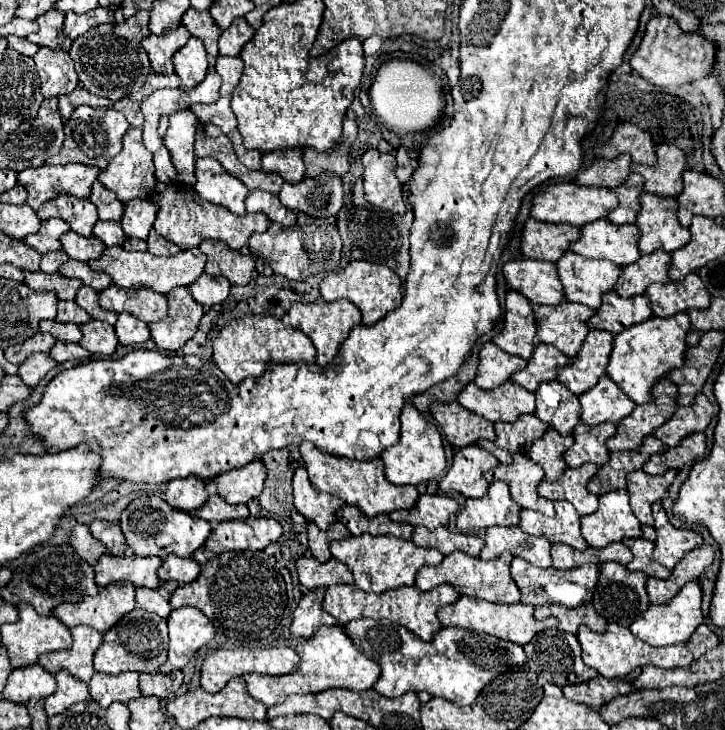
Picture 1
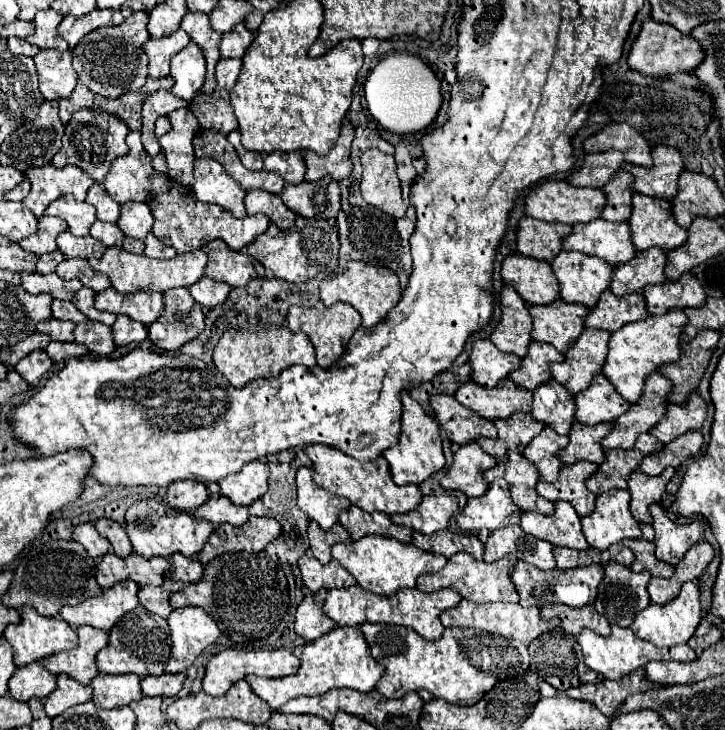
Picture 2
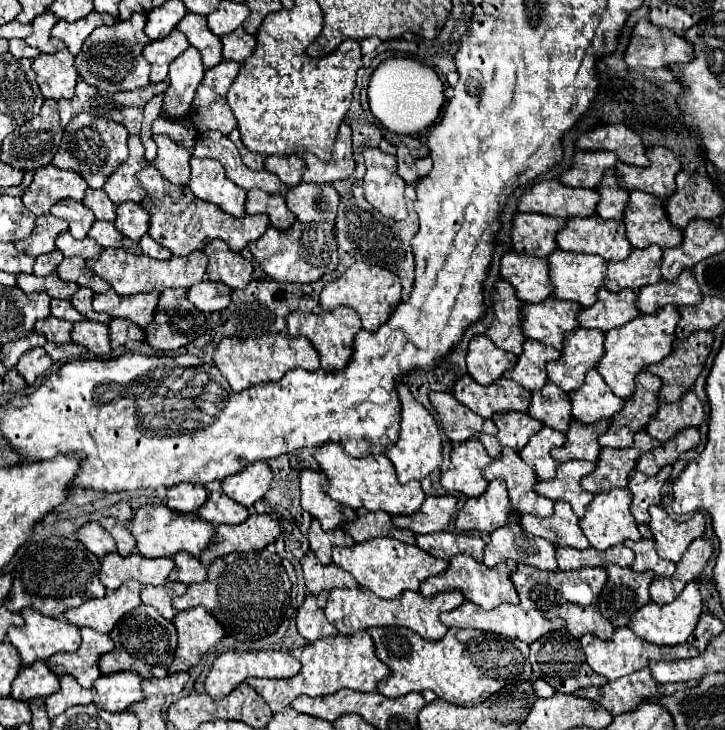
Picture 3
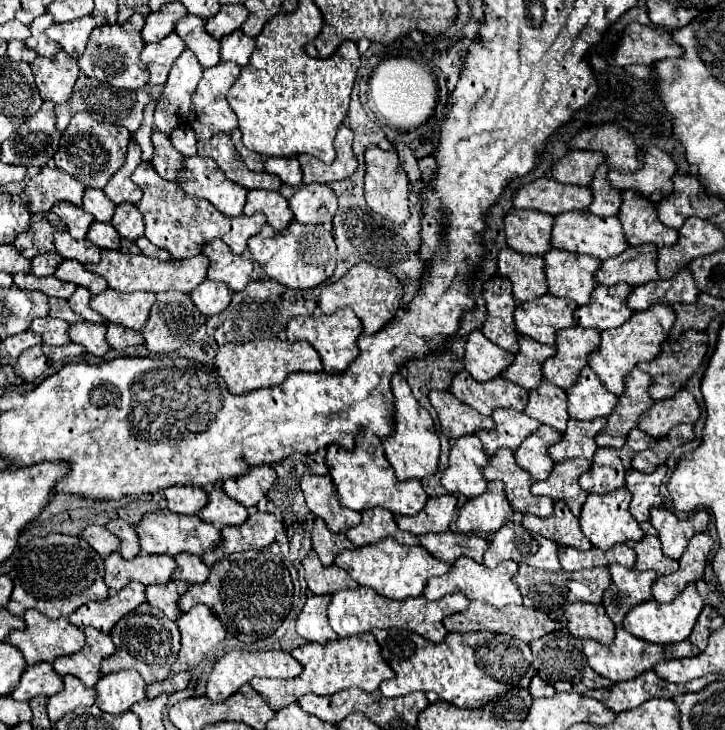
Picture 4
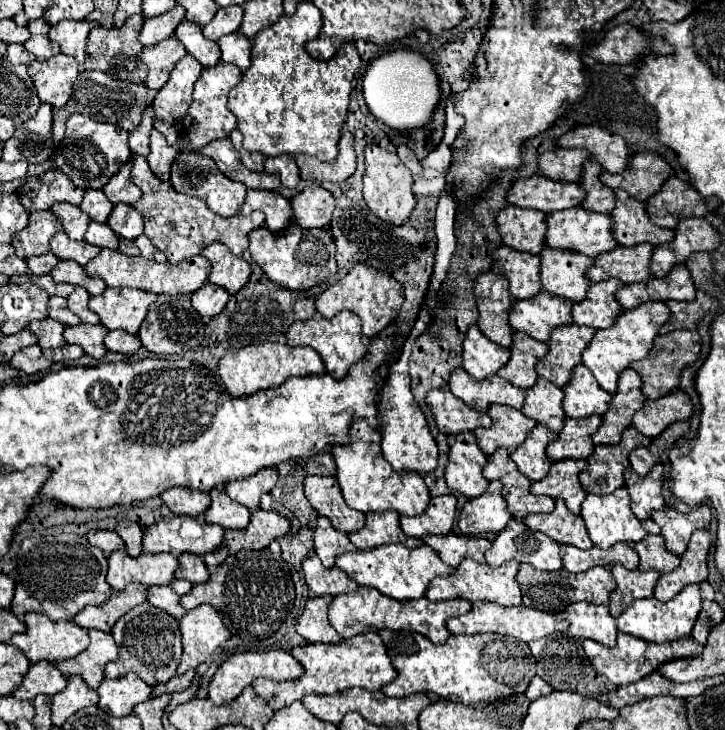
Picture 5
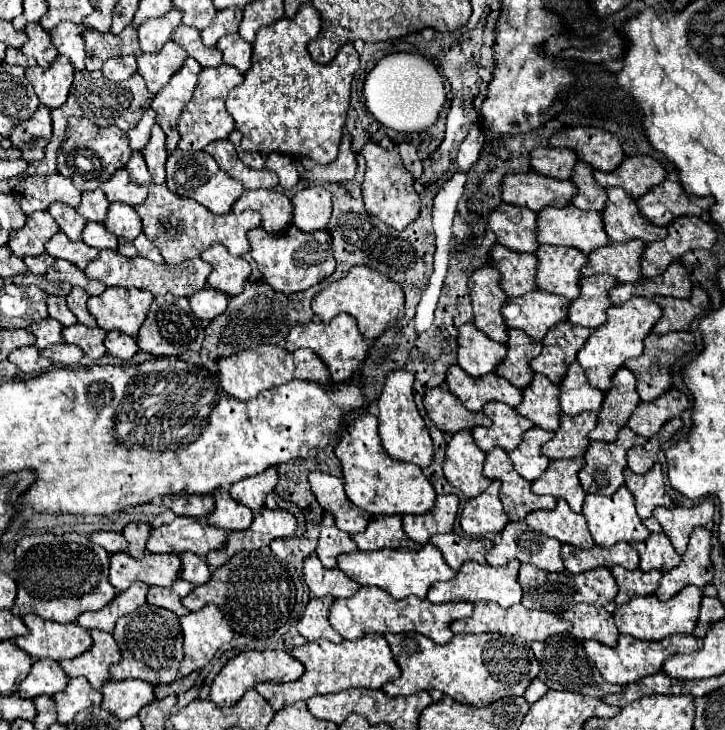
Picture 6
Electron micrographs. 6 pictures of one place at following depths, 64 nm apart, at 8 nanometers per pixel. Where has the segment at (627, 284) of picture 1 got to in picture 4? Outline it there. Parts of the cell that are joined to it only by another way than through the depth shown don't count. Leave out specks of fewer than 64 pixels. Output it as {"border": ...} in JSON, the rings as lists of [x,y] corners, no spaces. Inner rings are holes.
{"border":[[[644,244],[644,246],[630,246],[626,252],[622,252],[616,258],[608,258],[602,262],[600,270],[598,270],[598,284],[604,286],[614,286],[618,282],[626,282],[630,286],[640,286],[646,284],[650,280],[658,280],[658,272],[656,272],[656,260],[658,260],[658,248],[654,244]]]}

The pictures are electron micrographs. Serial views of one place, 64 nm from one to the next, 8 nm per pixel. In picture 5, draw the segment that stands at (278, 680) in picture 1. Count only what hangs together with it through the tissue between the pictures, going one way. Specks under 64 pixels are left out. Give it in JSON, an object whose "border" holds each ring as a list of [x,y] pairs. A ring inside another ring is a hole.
{"border":[[[372,632],[340,640],[338,644],[304,644],[292,648],[292,656],[296,656],[296,660],[304,666],[304,674],[298,680],[274,682],[268,678],[256,678],[252,682],[252,688],[260,694],[260,698],[264,698],[270,704],[274,712],[284,706],[290,706],[296,700],[302,700],[308,694],[338,694],[352,686],[376,692],[398,676],[396,668],[390,664],[380,636]]]}

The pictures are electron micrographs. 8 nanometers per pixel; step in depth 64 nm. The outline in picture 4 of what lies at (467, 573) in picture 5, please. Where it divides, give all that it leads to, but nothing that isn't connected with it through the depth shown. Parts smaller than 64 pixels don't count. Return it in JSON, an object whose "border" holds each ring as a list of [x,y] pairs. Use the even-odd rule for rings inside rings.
{"border":[[[460,556],[460,560],[452,562],[452,568],[444,574],[444,576],[438,576],[438,578],[432,578],[428,580],[428,586],[424,586],[424,596],[428,600],[440,600],[442,596],[446,594],[452,594],[452,592],[462,592],[468,600],[480,600],[480,602],[488,602],[492,604],[494,608],[502,608],[506,604],[522,604],[522,596],[516,588],[516,584],[512,582],[512,576],[518,572],[518,564],[508,560],[508,562],[502,562],[498,564],[496,568],[488,568],[484,564],[478,564],[474,562],[472,558],[466,558],[466,556]]]}

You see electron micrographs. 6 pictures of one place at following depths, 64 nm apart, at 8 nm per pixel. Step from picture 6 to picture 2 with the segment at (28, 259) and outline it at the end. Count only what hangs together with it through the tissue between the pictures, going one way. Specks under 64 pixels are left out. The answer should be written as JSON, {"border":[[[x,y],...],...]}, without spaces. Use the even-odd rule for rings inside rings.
{"border":[[[54,250],[54,252],[50,252],[50,254],[44,254],[44,256],[38,258],[36,270],[38,270],[40,274],[50,274],[50,272],[56,270],[56,266],[58,266],[64,258],[66,258],[66,256],[64,256],[60,250]]]}

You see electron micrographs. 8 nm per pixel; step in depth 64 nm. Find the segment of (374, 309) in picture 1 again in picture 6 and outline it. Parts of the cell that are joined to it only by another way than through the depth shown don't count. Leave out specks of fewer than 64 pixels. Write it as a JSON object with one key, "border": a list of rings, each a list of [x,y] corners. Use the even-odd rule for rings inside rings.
{"border":[[[354,266],[344,278],[332,282],[330,286],[326,286],[322,292],[314,296],[312,310],[324,322],[332,320],[336,312],[346,312],[358,320],[358,328],[364,338],[376,340],[378,336],[382,336],[384,330],[392,328],[404,316],[404,292],[400,284],[396,284],[388,276],[370,270],[368,266]]]}

